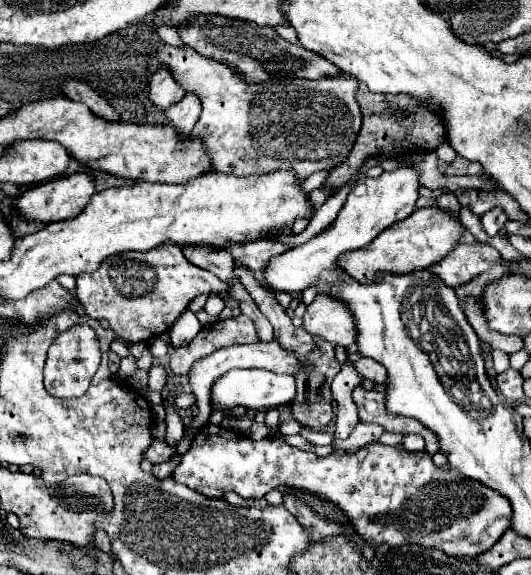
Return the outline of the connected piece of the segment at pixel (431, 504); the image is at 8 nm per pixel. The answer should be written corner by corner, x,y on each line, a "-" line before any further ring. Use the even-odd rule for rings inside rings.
207,424
195,434
191,448
187,450
187,454
183,454
183,460
175,468
173,478
209,498
223,498
223,490
237,490
237,494
241,494
243,498
263,498
269,488
303,488
307,492
319,494
329,502
335,502
355,526
359,536
373,548
385,542
389,546
413,542
419,546
445,550
445,554
449,556
475,558
487,552
503,536
503,532
511,526
513,516
511,502
505,496
501,496
497,490
489,490
489,486
481,482
465,478
457,470
443,472
439,466
433,464
433,458
427,450
409,452
403,446
385,446
381,442
369,442
355,452
341,450
331,456
317,458
313,452
289,446
281,438
263,438
259,442
253,442
251,438
237,432

